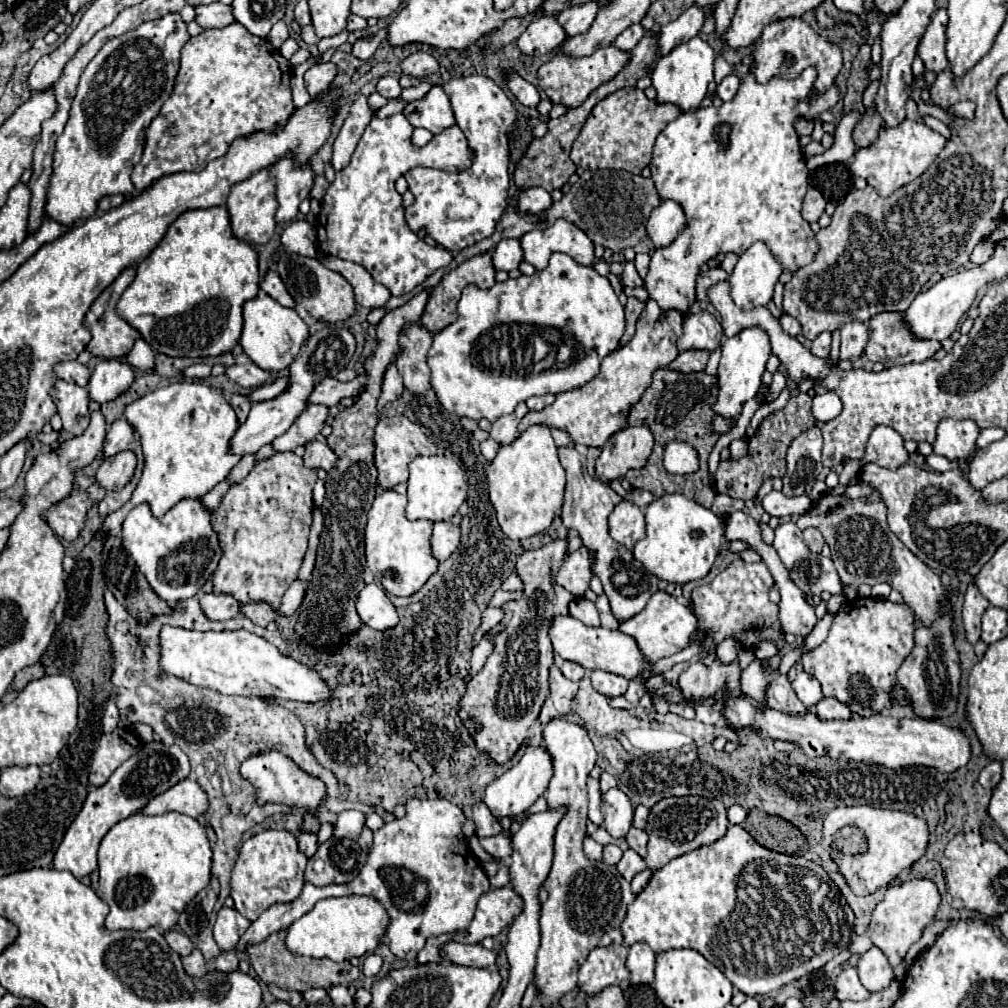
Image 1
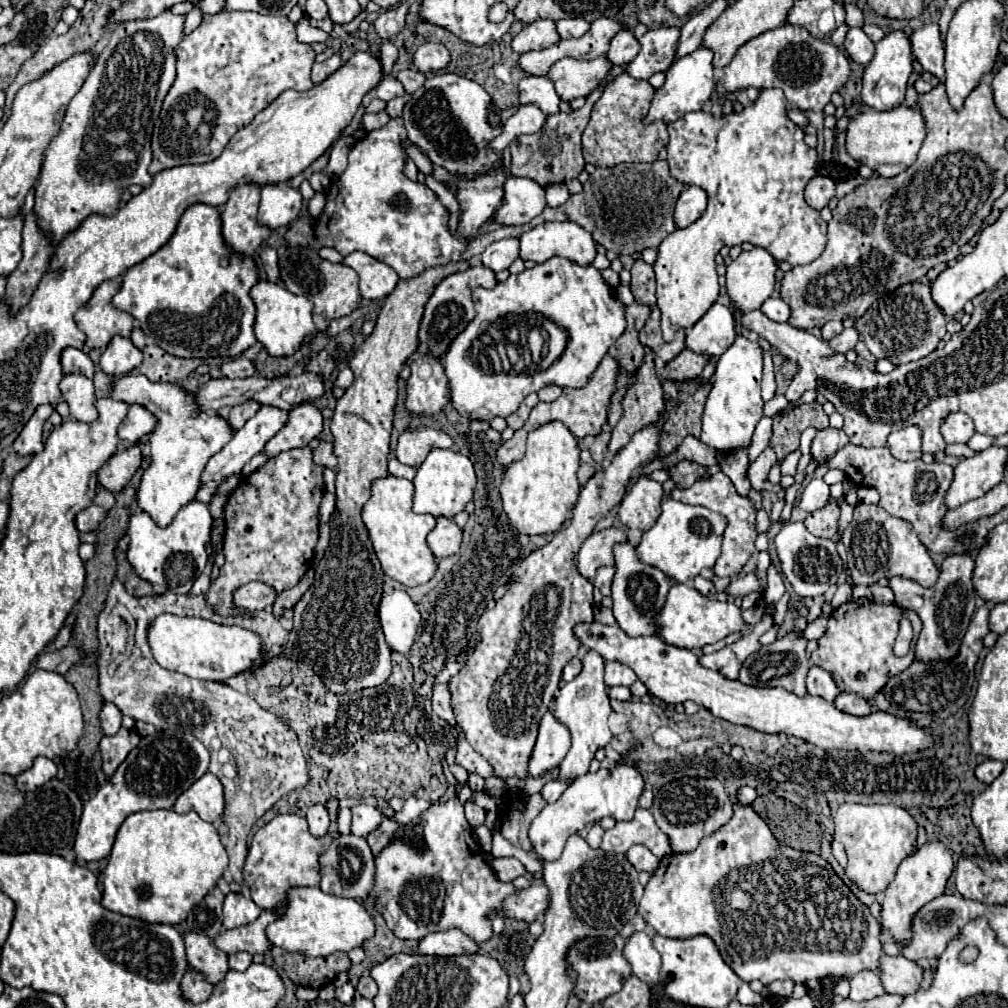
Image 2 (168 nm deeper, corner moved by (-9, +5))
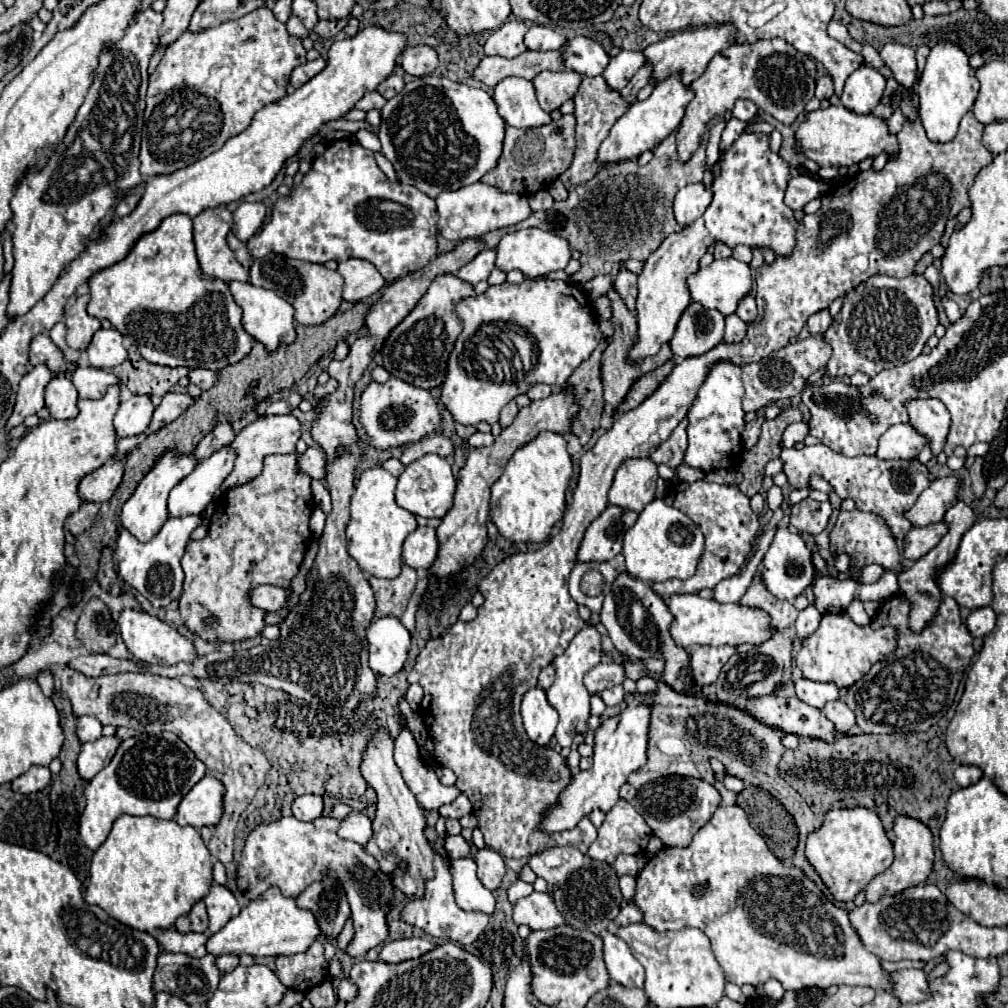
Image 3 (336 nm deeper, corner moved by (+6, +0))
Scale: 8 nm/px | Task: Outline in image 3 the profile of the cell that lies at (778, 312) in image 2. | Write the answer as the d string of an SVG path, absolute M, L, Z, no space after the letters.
M746 295L740 303L738 303L738 311L736 315L744 321L744 323L754 323L756 321L756 315L758 315L758 309L756 309L756 301L752 295Z

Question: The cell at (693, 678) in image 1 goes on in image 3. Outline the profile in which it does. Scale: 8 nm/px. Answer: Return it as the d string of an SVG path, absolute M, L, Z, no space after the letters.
M722 645L722 647L698 647L694 649L690 657L690 667L692 667L692 677L698 685L712 685L716 683L724 663L736 653L736 647Z

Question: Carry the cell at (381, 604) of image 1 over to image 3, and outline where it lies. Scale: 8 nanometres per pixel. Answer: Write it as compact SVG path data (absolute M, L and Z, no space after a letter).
M374 615L366 631L370 669L376 675L396 675L410 651L410 633L394 615Z

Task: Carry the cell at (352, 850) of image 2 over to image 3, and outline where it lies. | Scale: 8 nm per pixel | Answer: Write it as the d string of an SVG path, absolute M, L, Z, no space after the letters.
M330 875L306 887L296 901L298 907L310 909L316 915L318 925L326 937L338 937L350 915L344 887L340 887L340 883L336 883L336 879L332 879Z

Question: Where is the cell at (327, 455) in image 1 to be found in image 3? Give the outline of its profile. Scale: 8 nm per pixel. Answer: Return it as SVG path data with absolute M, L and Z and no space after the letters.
M308 447L302 455L300 455L300 469L304 473L308 473L312 479L324 479L324 453L316 447Z

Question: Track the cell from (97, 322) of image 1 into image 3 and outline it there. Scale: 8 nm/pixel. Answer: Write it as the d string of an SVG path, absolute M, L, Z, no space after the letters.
M80 295L66 307L66 343L76 351L86 351L92 335L102 327L100 321L86 313L90 295Z

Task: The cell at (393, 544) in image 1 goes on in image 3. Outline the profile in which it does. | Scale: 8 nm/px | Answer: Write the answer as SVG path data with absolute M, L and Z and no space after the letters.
M374 467L366 469L356 481L356 491L352 495L352 515L346 527L348 553L356 559L358 567L378 579L396 579L402 571L402 543L408 533L412 533L418 523L412 513L400 509L394 501L396 477L386 469Z

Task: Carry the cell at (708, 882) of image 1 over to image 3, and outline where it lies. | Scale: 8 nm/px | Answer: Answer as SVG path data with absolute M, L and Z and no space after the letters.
M732 805L732 807L718 807L716 813L712 815L712 819L694 835L692 843L686 849L678 849L678 847L664 847L658 855L654 855L646 867L640 871L638 879L636 879L636 895L632 897L632 903L642 911L644 915L644 923L648 927L652 927L654 931L668 931L668 929L682 929L682 927L698 927L700 931L704 931L712 943L712 953L716 957L716 961L720 963L720 967L724 969L726 981L734 983L734 985L764 985L768 979L778 979L782 983L782 987L786 991L800 991L804 989L804 981L870 981L872 989L890 989L890 977L888 973L880 967L880 959L876 955L872 955L862 943L860 937L856 935L856 931L852 931L852 923L848 919L848 911L834 907L832 901L826 899L826 895L818 889L818 885L808 879L804 875L804 871L796 865L784 865L780 859L776 859L772 855L772 851L768 849L768 845L764 843L764 839L750 827L748 815Z

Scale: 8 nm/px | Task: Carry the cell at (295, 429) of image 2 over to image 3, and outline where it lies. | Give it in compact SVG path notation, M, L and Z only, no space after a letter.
M268 415L262 417L248 427L244 427L236 439L232 441L232 447L236 449L236 465L228 479L222 483L222 491L232 489L236 485L242 485L254 477L260 475L262 471L262 461L266 455L272 453L296 453L296 441L300 439L300 421L294 415Z

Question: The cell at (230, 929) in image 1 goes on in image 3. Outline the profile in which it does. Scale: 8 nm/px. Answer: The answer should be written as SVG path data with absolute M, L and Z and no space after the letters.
M212 885L210 893L204 897L204 903L208 907L208 919L210 919L208 929L212 933L220 931L228 923L228 919L236 917L242 909L238 901L234 899L234 895L226 887L220 887L220 885Z

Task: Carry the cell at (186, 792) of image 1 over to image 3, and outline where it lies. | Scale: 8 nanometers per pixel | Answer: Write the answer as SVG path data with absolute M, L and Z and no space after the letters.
M202 777L180 801L174 821L178 825L192 825L196 829L216 825L222 815L224 785L214 777Z

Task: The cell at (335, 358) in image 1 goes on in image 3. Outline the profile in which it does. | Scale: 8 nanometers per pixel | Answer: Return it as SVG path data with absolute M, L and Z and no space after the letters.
M230 445L222 447L208 459L202 459L188 477L184 477L168 497L168 513L172 517L184 517L202 513L214 499L222 495L220 487L230 475L236 461L236 451Z

